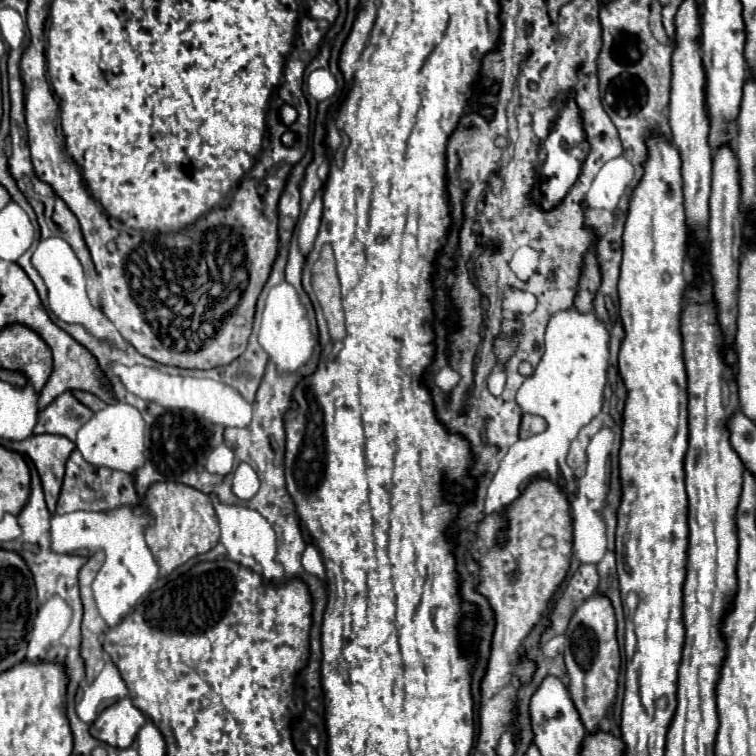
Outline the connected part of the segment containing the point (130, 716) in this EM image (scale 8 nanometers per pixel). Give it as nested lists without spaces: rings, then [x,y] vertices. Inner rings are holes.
[[[129,697],[113,703],[107,707],[97,721],[91,725],[91,735],[111,747],[117,749],[127,749],[139,727],[145,723],[145,715],[131,703]]]

